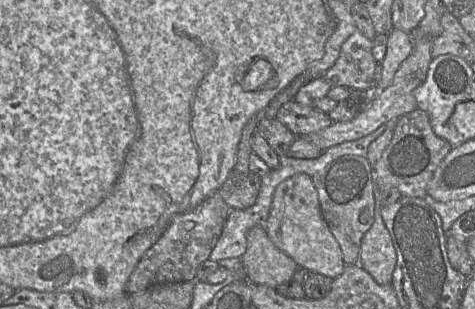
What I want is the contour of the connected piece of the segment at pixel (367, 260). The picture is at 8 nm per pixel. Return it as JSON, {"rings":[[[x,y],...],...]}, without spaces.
{"rings":[[[375,186],[374,222],[365,233],[360,248],[359,265],[379,285],[392,285],[397,253],[381,215],[381,193]]]}

